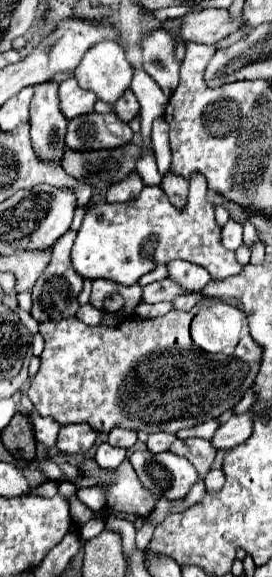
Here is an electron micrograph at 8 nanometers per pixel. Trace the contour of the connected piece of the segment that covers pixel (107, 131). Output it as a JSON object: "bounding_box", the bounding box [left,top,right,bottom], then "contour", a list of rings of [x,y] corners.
{"bounding_box":[66,113,132,151],"contour":[[[86,113],[68,121],[66,145],[76,151],[114,149],[132,141],[132,129],[116,113]]]}

